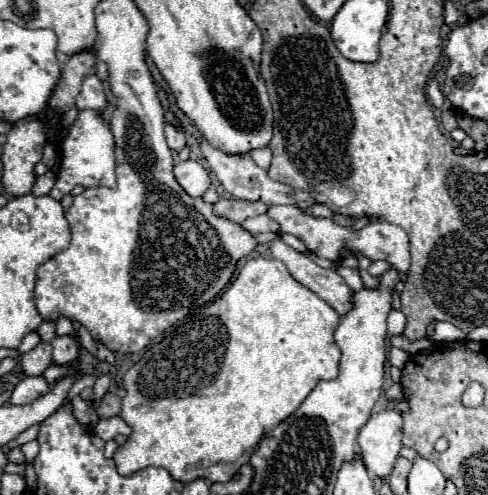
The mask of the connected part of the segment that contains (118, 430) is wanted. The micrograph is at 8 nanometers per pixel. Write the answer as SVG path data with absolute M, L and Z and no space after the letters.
M119 417L101 419L101 421L97 423L97 427L95 427L95 435L99 435L99 437L105 439L105 441L109 441L109 439L113 439L113 437L117 437L117 435L129 437L129 433L131 433L131 429L129 429Z

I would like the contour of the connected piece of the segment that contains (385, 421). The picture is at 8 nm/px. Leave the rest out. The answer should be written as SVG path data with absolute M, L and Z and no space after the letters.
M383 409L373 413L359 431L359 449L365 467L379 479L385 479L401 451L401 423L399 411Z

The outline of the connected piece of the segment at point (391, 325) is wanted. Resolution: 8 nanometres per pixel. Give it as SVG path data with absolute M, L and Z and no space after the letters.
M391 309L389 319L387 319L387 331L389 331L391 335L401 335L403 329L405 329L405 323L407 323L407 319L405 319L403 311Z

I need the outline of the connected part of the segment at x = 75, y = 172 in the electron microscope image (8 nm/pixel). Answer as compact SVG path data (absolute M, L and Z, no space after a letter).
M81 111L73 127L69 129L69 135L61 143L61 171L57 175L57 181L49 195L53 199L61 199L63 195L69 195L75 185L83 187L115 187L115 141L109 125L103 117L99 117L95 111Z

